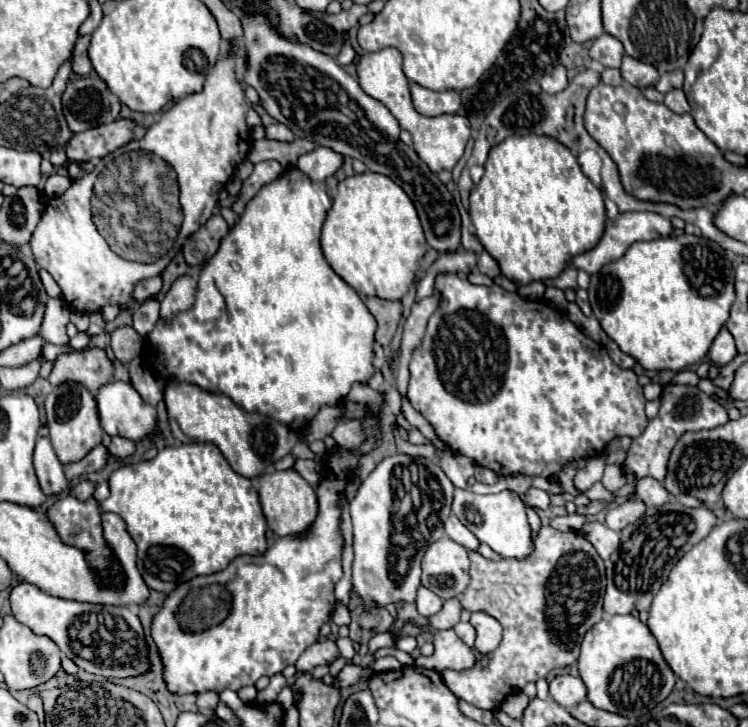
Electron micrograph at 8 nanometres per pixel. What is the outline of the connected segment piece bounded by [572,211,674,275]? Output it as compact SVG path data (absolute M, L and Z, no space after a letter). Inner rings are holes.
M652 211L620 213L616 219L608 219L606 221L606 231L604 231L604 237L600 239L600 243L594 249L590 249L590 251L586 251L582 255L576 255L572 259L572 265L576 269L582 269L582 271L592 275L592 273L600 271L600 267L604 267L606 263L612 263L612 261L620 259L632 243L636 243L636 241L650 241L650 239L658 239L658 237L670 237L672 231L674 231L672 223L666 217L658 215L658 213L652 213Z

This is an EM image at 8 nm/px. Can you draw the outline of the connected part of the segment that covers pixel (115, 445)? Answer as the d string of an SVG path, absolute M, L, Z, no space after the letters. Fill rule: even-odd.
M112 437L112 443L110 443L108 451L114 457L128 457L128 455L134 453L134 443L124 439L124 437Z

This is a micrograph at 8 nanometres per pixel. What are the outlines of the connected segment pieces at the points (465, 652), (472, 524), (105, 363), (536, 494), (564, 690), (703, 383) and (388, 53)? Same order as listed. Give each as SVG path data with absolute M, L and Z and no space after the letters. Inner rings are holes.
M444 629L444 631L434 631L434 655L430 657L418 657L416 665L426 667L426 669L454 669L462 671L474 665L476 657L468 645L464 645L454 629Z
M454 489L454 501L452 501L452 513L466 525L482 543L490 545L496 553L502 557L516 557L524 559L532 551L532 539L530 539L530 525L526 517L526 509L520 501L520 497L512 491L500 491L500 493L488 493L478 495L468 489Z
M86 349L84 353L60 355L48 381L58 387L62 383L74 381L88 391L98 391L100 385L114 379L114 368L102 349Z
M528 489L526 491L526 501L534 509L548 509L550 507L550 497L542 489Z
M556 675L550 683L550 695L554 701L566 709L576 707L580 701L586 699L586 685L580 677L572 675Z
M700 379L700 381L698 381L698 389L700 389L700 391L704 391L704 393L708 393L708 395L718 393L722 399L726 399L728 403L732 403L732 401L730 401L730 397L728 397L728 393L726 393L724 389L716 389L716 387L710 383L710 379ZM724 393L726 393L726 395L724 395Z
M386 47L382 51L376 53L364 53L360 55L356 61L356 73L358 73L358 83L360 87L374 99L378 99L380 103L384 103L388 107L388 111L396 117L396 121L400 123L402 129L406 129L412 135L414 141L414 149L420 155L420 159L434 171L442 171L448 169L452 171L452 167L458 163L458 159L464 153L464 147L470 139L470 123L466 117L460 115L438 115L438 117L426 117L420 115L410 99L410 89L408 89L408 79L402 71L402 55L398 49L394 47Z

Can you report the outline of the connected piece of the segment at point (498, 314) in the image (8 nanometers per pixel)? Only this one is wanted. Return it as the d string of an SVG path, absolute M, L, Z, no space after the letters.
M436 275L436 283L434 283L434 293L440 295L440 303L438 309L432 313L432 317L428 319L428 327L426 327L426 335L422 339L422 345L412 353L412 377L410 377L410 385L408 385L408 401L410 405L422 413L422 417L432 425L434 433L444 441L444 445L448 445L454 453L466 455L470 457L476 465L488 467L498 475L538 475L538 477L550 477L554 473L558 473L568 461L572 459L580 459L580 457L596 457L600 455L606 445L616 439L616 437L638 437L644 427L648 425L648 419L644 415L644 395L642 395L642 385L638 383L638 377L634 371L626 371L620 369L610 357L608 351L604 349L604 345L596 343L594 339L586 337L570 319L564 311L552 309L550 305L546 305L544 301L532 301L532 299L524 299L518 293L510 293L506 289L502 289L500 285L492 285L492 287L484 287L484 285L474 285L470 283L466 277L460 275Z

